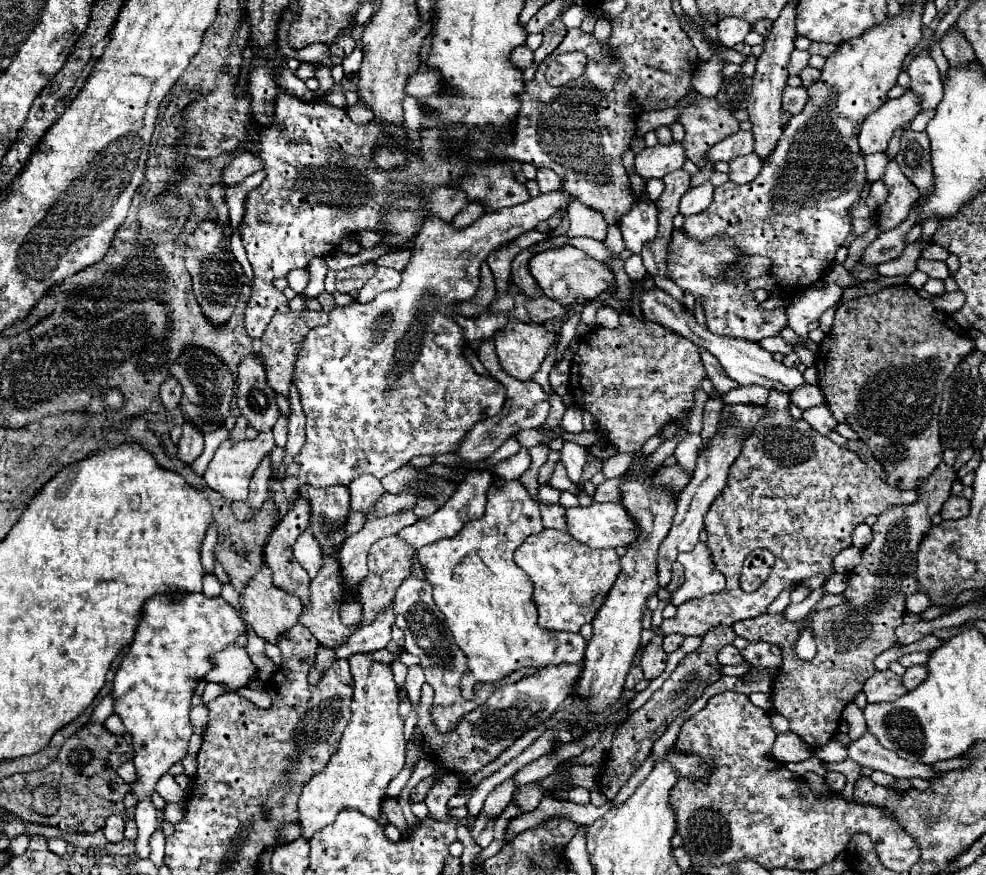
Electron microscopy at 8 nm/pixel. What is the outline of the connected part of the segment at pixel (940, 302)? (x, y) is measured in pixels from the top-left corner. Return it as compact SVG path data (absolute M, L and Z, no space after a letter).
M945 292L945 294L933 298L933 304L935 304L939 310L947 312L947 314L957 312L957 310L963 306L963 302L965 302L965 296L963 296L961 292L953 292L953 294L951 294L951 292Z

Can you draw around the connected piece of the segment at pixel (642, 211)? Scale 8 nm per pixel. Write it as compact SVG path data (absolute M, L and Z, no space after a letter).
M637 202L619 222L625 246L631 254L641 254L643 246L657 236L657 208L653 202Z

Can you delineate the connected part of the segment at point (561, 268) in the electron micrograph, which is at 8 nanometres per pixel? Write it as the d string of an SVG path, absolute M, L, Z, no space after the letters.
M563 244L559 248L549 248L545 252L539 252L537 256L533 256L529 260L529 272L537 280L537 284L543 288L543 292L551 300L555 300L563 306L593 300L607 288L611 290L611 294L615 292L613 272L571 244Z

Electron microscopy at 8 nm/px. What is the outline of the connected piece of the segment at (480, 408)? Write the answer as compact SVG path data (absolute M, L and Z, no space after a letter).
M563 192L539 194L519 206L487 212L465 230L455 230L431 214L415 240L407 268L401 272L399 288L381 292L367 304L337 306L329 312L329 324L309 330L293 366L293 384L301 394L301 406L307 416L307 440L283 480L289 500L305 482L331 486L351 484L361 474L383 478L413 456L453 452L475 422L495 416L503 408L505 388L493 376L479 376L463 358L465 342L461 328L447 318L447 312L455 302L469 300L477 292L479 266L491 250L505 246L519 234L533 230L541 220L557 214L557 210L567 208L569 198Z

